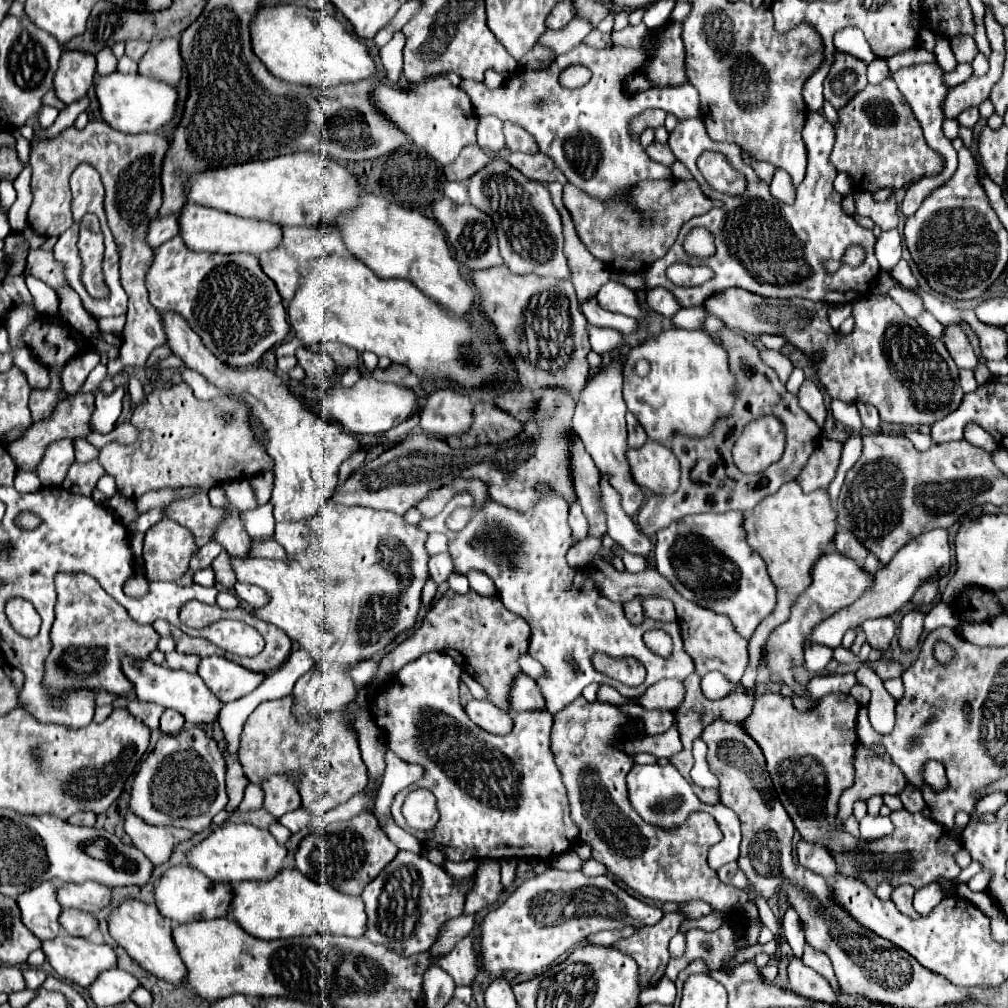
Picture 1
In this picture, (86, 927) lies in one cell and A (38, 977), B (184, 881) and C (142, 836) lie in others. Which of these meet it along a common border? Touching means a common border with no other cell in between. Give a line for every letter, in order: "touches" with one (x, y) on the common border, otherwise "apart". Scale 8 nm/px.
A: apart
B: apart
C: apart

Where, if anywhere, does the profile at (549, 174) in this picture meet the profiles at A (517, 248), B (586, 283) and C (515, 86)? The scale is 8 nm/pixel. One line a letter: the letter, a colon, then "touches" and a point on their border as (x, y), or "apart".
A: touches (524, 174)
B: touches (556, 181)
C: touches (555, 164)

